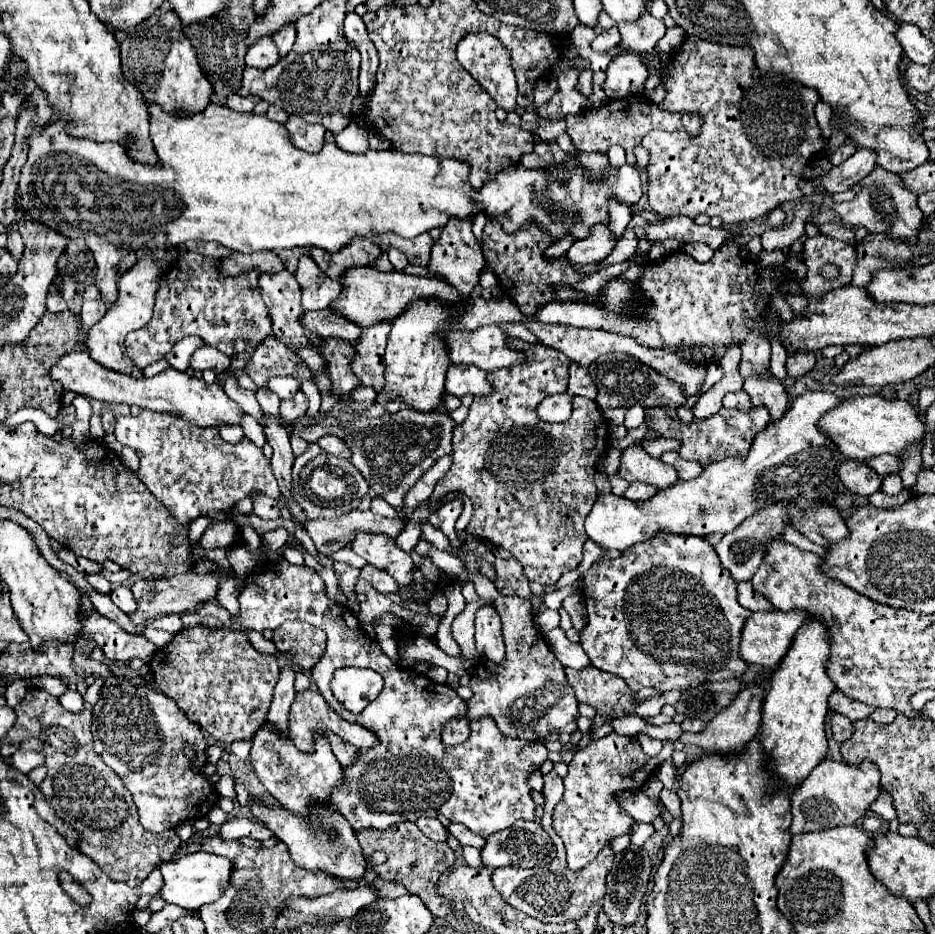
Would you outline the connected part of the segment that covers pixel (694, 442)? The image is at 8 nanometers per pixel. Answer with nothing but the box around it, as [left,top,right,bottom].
[648,409,768,467]

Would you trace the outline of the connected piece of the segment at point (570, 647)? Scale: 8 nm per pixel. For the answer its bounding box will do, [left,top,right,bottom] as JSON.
[544,627,592,669]

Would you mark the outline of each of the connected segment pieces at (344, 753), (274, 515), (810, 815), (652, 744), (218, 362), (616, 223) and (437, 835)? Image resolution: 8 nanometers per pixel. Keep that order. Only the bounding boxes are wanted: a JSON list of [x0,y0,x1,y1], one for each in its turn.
[[326,733,358,767],[250,493,278,519],[790,759,880,833],[637,733,662,756],[190,345,230,375],[610,201,633,239],[416,817,448,841]]

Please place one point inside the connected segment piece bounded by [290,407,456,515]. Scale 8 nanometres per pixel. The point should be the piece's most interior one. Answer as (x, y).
(393, 451)

